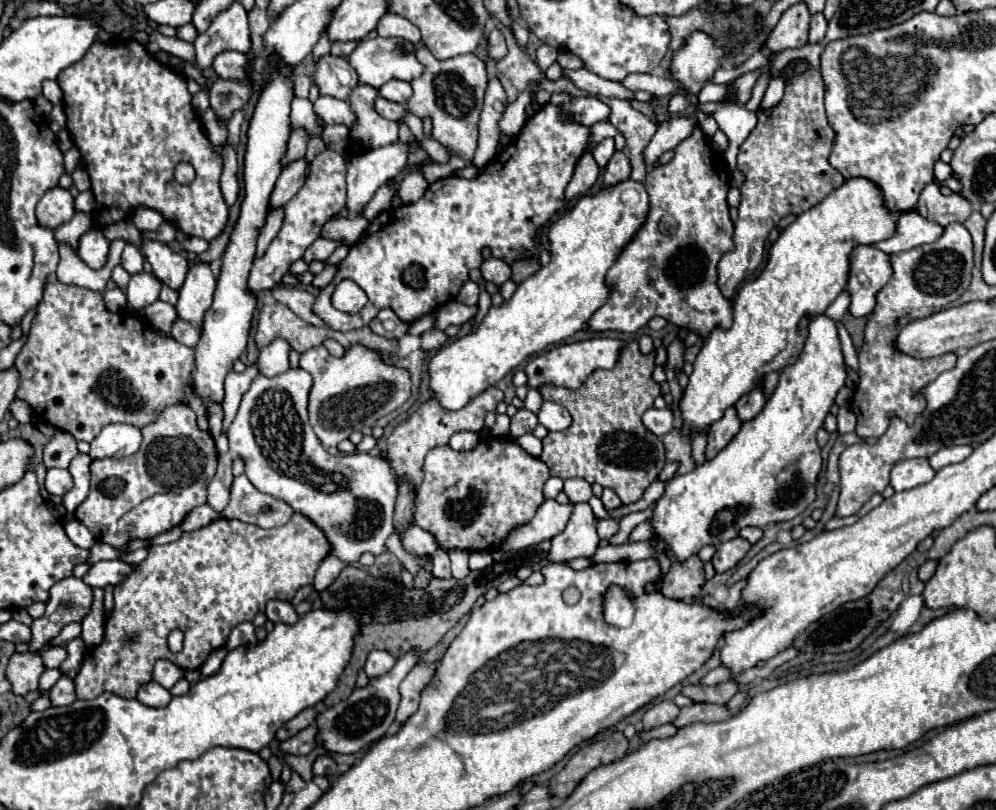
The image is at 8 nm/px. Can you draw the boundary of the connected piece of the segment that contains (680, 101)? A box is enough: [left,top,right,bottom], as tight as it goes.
[668,93,690,113]

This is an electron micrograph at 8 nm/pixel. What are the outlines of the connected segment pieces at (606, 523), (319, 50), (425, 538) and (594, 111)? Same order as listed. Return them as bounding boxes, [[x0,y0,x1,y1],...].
[[597,519,619,539],[313,31,331,61],[397,525,437,555],[561,95,611,127]]

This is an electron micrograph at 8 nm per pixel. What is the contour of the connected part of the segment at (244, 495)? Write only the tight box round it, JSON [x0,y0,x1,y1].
[223,475,295,529]

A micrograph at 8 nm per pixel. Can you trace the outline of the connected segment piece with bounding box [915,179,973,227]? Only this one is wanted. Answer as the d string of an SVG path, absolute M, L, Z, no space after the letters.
M935 179L921 191L915 209L919 215L943 227L949 223L965 223L973 213L973 205L967 203L967 199L960 193L956 193L956 197L943 197Z

